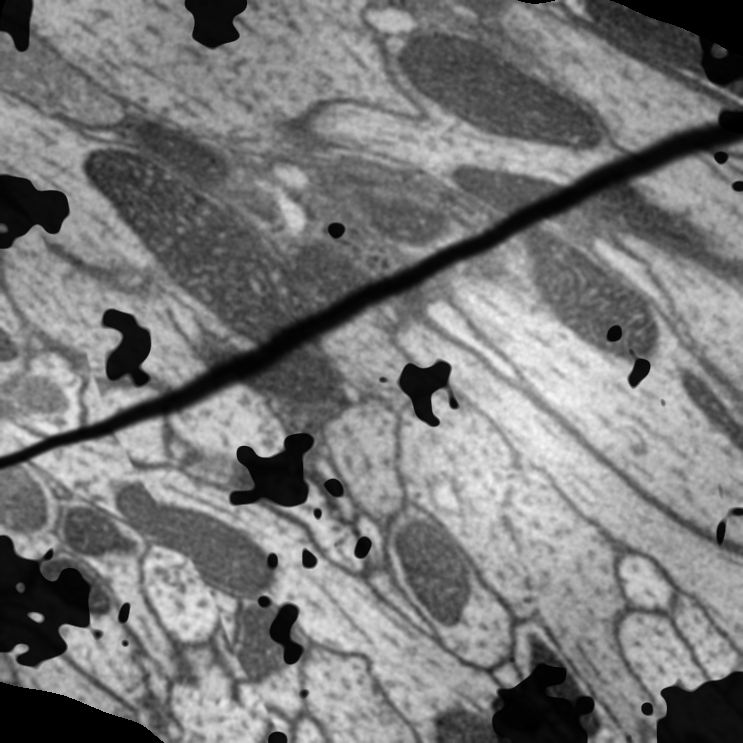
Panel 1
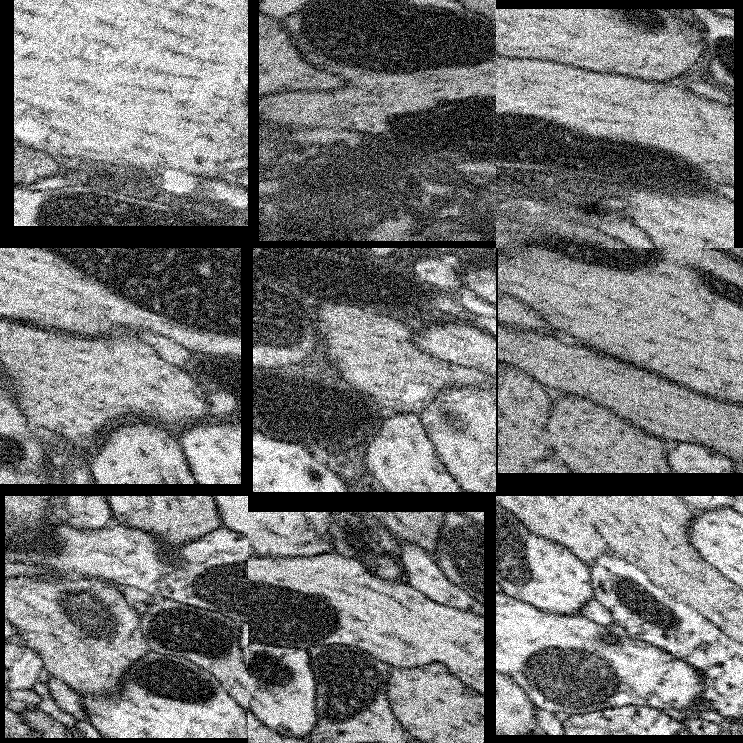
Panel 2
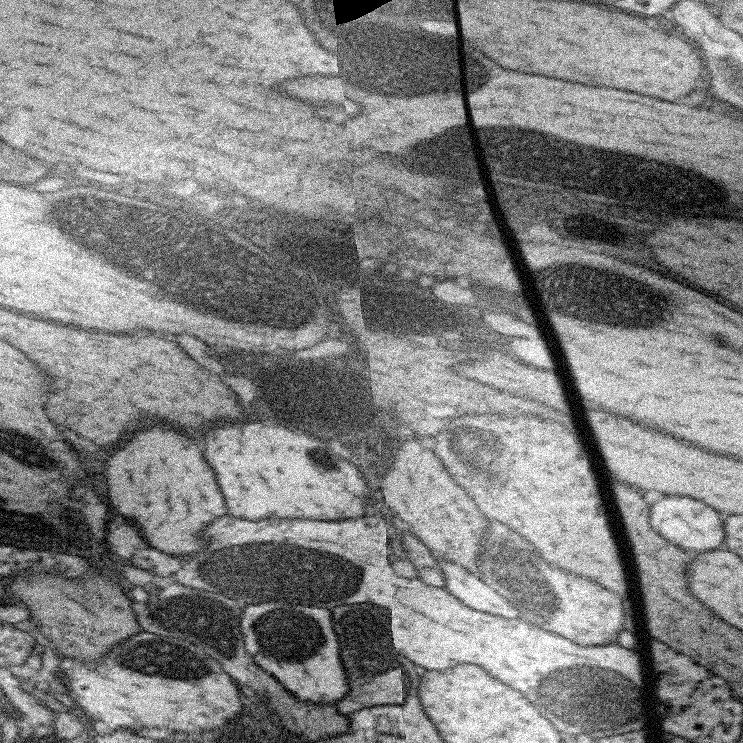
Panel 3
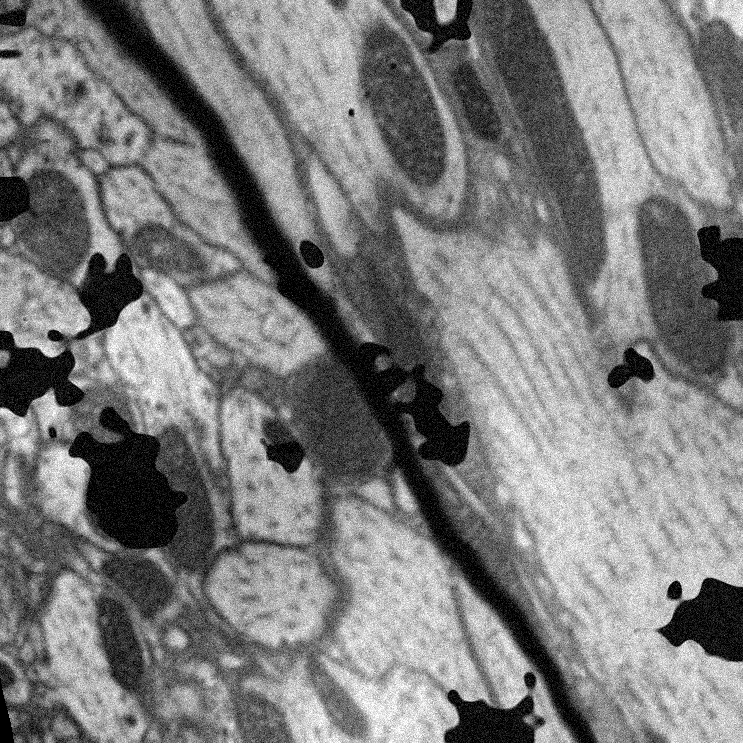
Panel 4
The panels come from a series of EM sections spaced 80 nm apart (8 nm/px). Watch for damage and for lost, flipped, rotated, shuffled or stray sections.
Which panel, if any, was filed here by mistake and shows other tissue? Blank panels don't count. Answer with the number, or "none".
none

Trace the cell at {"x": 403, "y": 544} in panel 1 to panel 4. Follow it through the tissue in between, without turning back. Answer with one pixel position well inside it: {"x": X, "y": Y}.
{"x": 136, "y": 210}

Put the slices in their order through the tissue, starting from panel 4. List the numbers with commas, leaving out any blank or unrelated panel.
4, 3, 2, 1

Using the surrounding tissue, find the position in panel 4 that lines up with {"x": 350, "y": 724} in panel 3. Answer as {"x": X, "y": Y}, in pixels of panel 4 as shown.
{"x": 21, "y": 461}

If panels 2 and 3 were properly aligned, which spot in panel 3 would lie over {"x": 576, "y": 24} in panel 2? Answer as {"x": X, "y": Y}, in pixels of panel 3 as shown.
{"x": 572, "y": 40}

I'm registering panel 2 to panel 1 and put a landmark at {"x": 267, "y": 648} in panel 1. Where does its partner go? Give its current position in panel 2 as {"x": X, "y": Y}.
{"x": 347, "y": 685}

